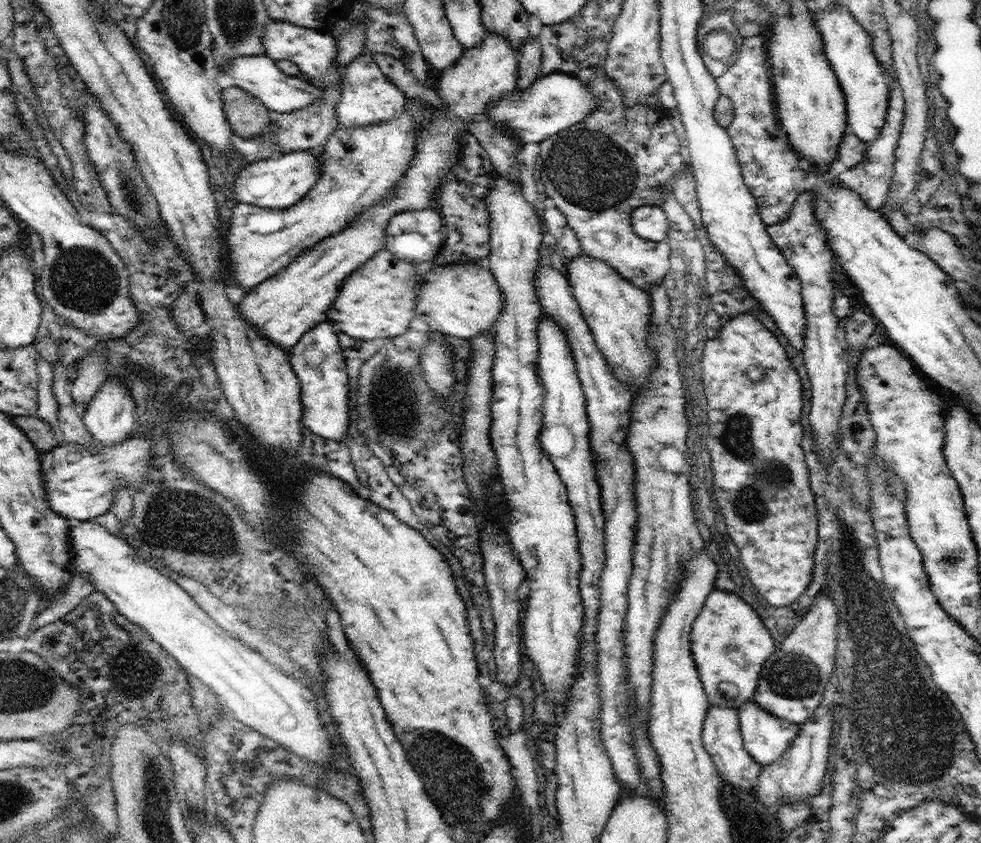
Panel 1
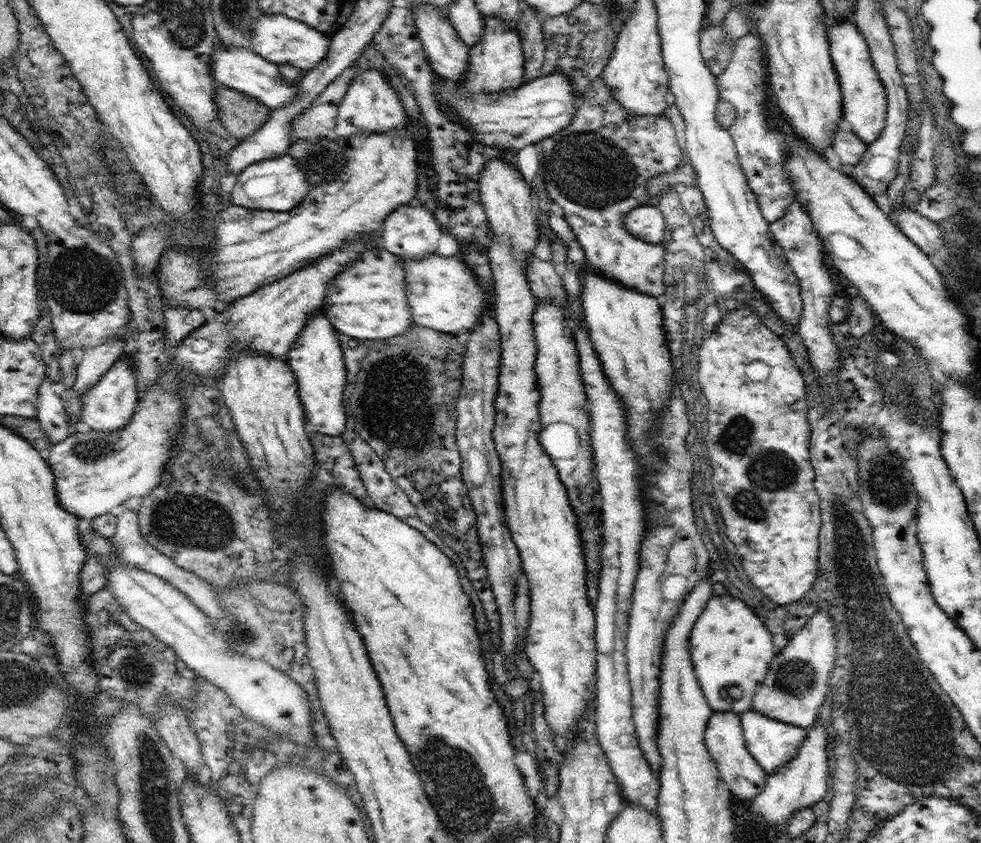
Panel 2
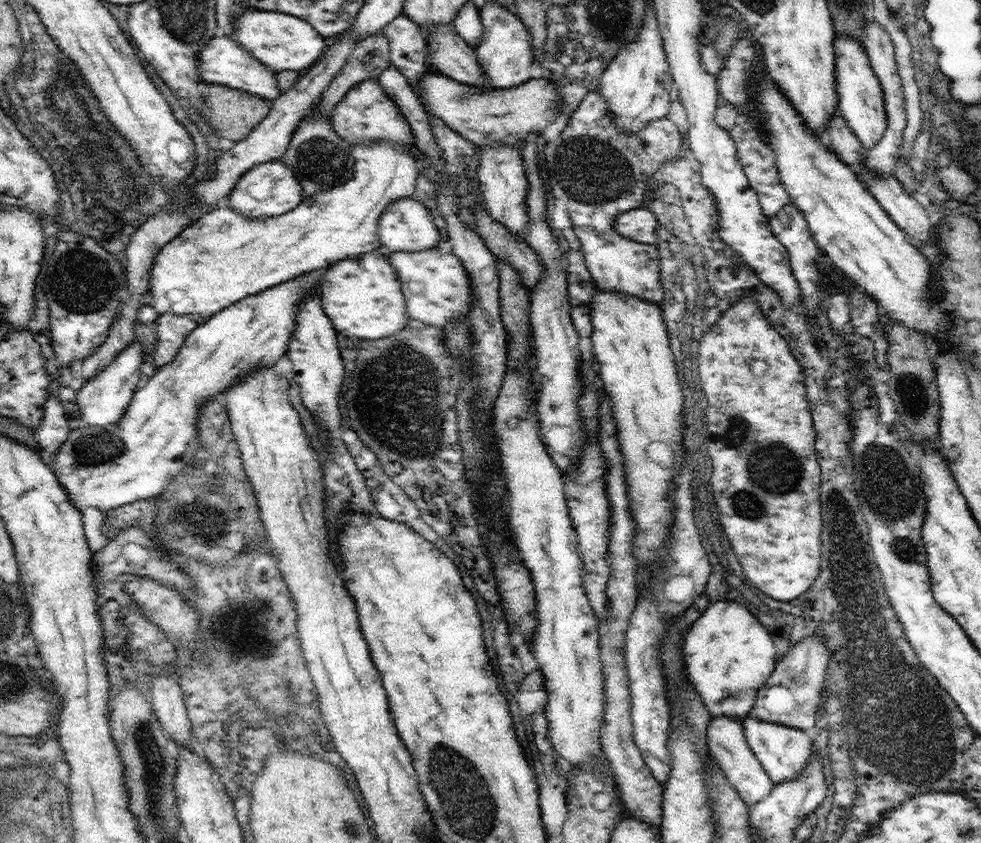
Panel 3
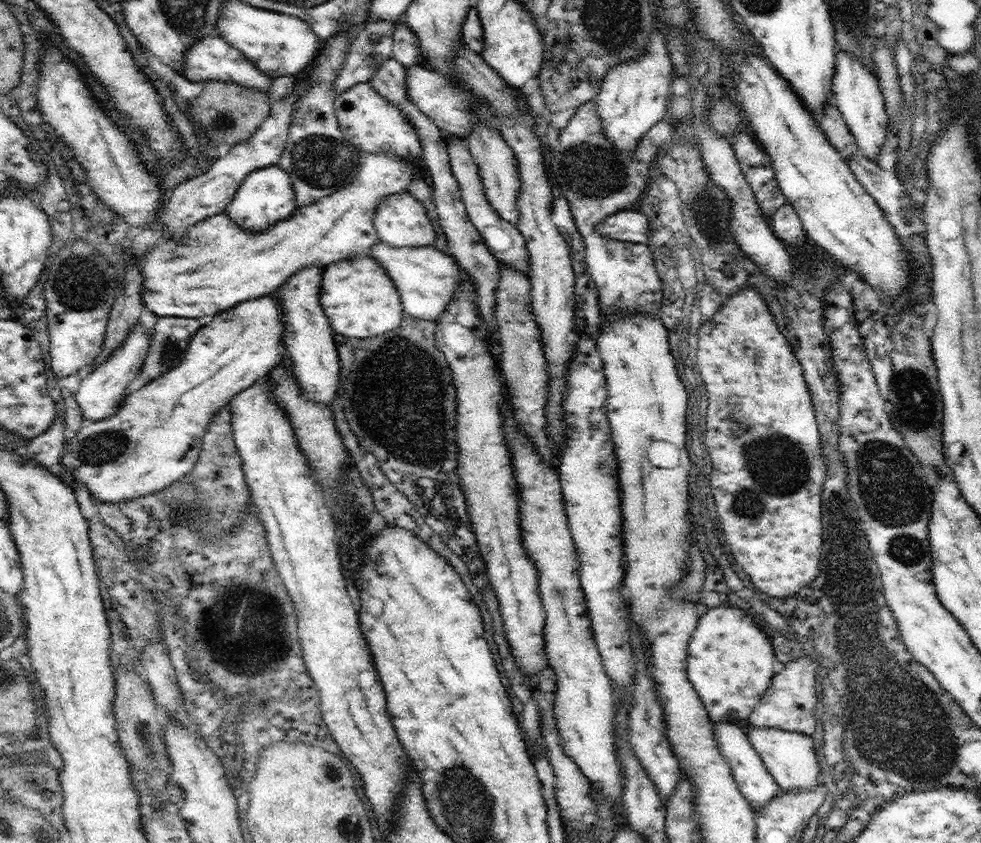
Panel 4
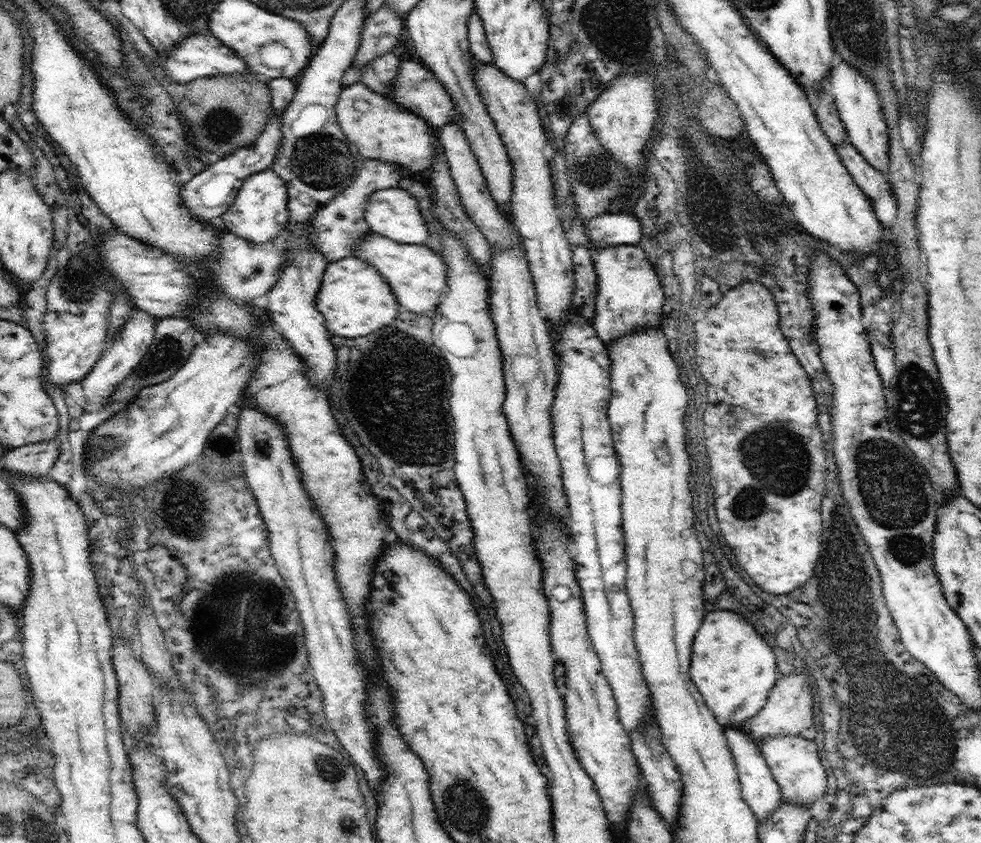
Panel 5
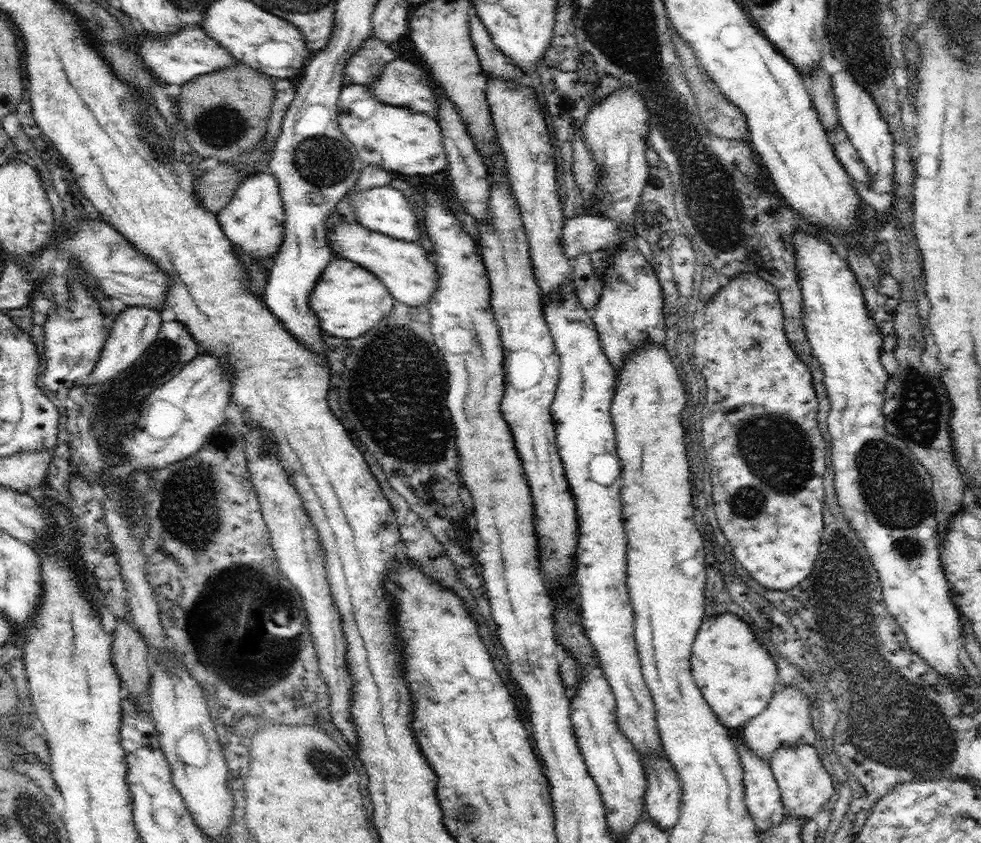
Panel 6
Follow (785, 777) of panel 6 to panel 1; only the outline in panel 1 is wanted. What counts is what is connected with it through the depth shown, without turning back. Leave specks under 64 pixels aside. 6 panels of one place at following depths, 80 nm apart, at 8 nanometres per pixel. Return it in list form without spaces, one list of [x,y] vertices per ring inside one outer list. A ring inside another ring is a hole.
[[[753,699],[737,709],[744,748],[761,766],[782,758],[800,726],[770,714]]]

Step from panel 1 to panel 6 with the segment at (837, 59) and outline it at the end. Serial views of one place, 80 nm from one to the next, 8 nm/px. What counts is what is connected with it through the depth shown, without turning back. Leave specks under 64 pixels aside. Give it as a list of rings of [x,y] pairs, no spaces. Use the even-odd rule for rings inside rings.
[[[846,68],[831,75],[831,77],[832,88],[836,97],[839,124],[848,133],[850,142],[854,145],[859,157],[864,161],[870,173],[871,190],[875,194],[893,192],[895,188],[894,138],[888,123],[880,115],[879,106],[875,103],[872,95],[848,74]]]

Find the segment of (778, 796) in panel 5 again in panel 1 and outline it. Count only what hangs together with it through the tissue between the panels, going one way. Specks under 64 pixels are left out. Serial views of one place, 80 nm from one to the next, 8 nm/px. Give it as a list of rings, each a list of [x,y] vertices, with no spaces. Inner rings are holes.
[[[710,705],[703,722],[702,740],[723,780],[750,794],[754,793],[754,784],[759,779],[762,766],[744,748],[737,709]]]

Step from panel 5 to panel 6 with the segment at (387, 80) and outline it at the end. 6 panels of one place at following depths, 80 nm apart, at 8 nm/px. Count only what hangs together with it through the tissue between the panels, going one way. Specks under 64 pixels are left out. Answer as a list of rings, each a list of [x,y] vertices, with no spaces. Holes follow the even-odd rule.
[[[368,37],[346,61],[345,73],[352,78],[352,82],[370,86],[383,71],[381,68],[396,57],[396,52],[386,43],[379,38]]]

